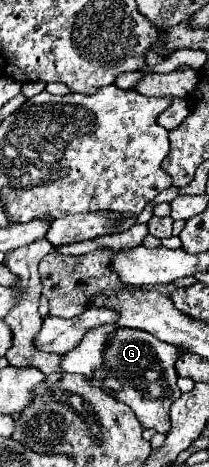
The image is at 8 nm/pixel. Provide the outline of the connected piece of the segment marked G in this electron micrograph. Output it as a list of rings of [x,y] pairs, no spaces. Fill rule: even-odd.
[[[118,327],[114,339],[110,339],[110,343],[106,343],[106,351],[102,351],[106,365],[100,367],[98,375],[94,377],[104,383],[106,377],[114,375],[122,383],[122,389],[116,391],[116,397],[134,409],[144,427],[152,427],[166,435],[166,431],[170,431],[170,405],[180,397],[180,389],[176,387],[178,373],[174,369],[178,351],[180,347],[162,343],[148,331]]]

